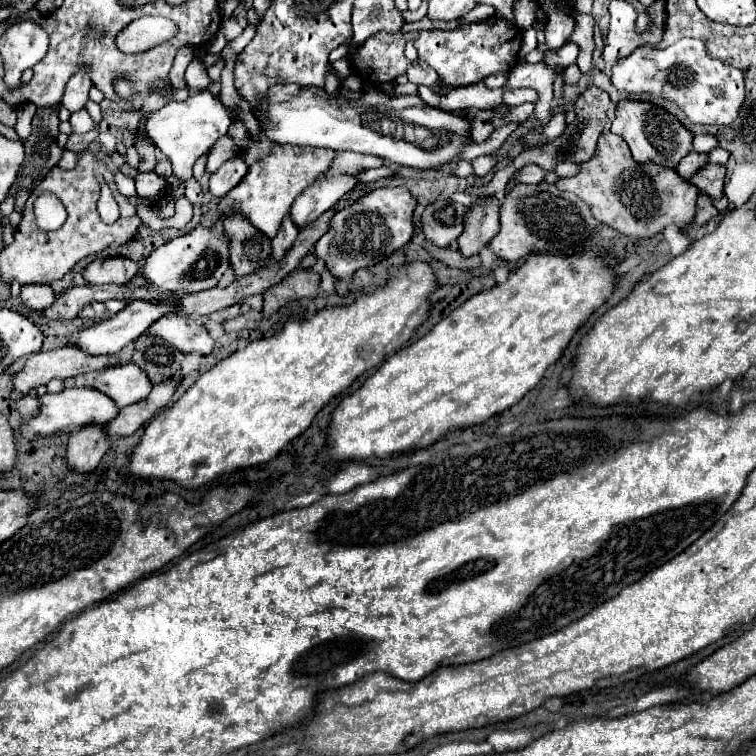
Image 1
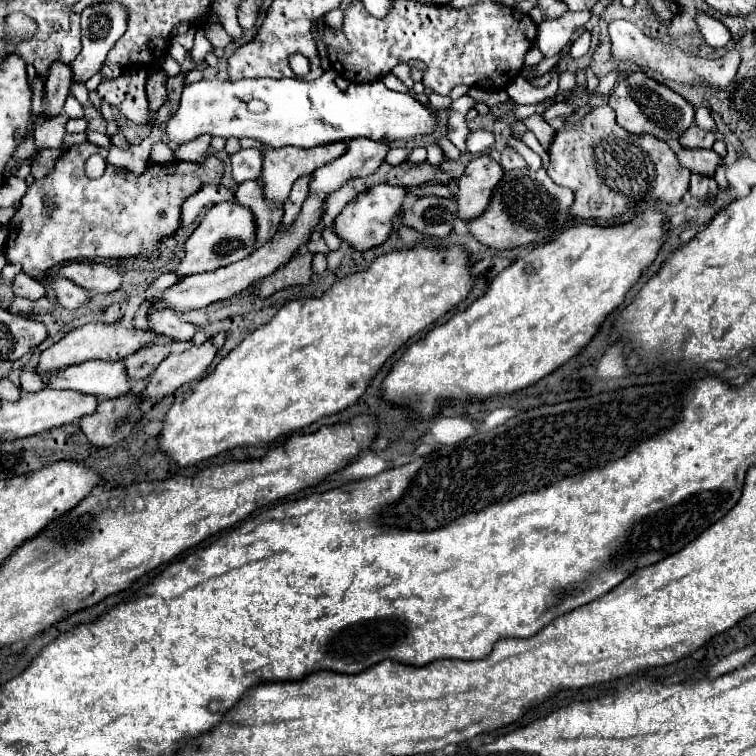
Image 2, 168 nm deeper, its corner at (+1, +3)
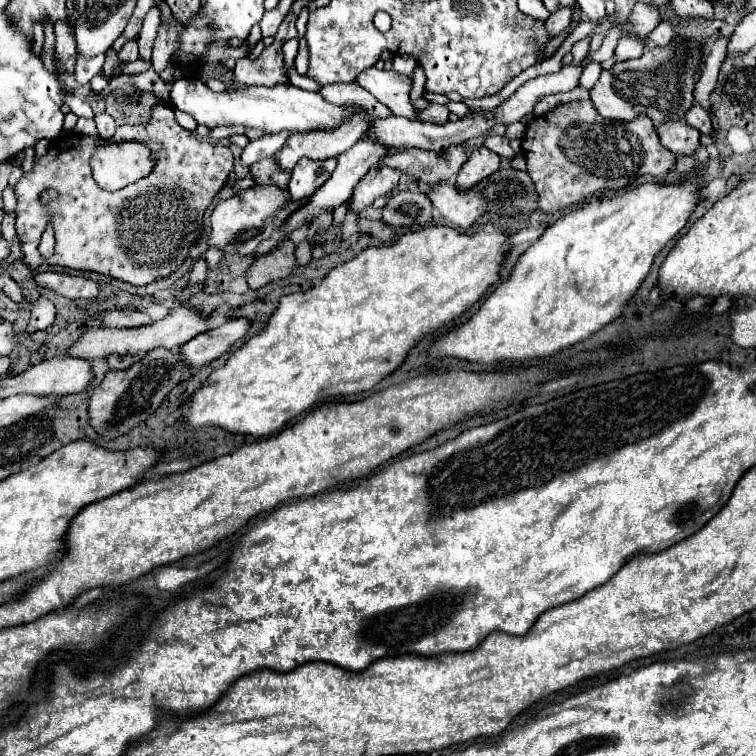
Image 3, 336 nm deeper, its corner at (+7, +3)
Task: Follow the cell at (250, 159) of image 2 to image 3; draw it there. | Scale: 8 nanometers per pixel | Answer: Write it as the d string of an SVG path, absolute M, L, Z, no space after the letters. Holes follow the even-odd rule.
M280 131L280 135L262 135L260 139L250 141L244 147L242 153L242 163L244 165L252 165L264 157L274 157L276 151L280 151L280 147L284 147L286 139L288 139L288 131Z

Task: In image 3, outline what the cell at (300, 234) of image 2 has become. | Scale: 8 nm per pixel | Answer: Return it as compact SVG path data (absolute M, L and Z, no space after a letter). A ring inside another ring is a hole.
M362 139L362 141L358 141L352 149L348 149L346 153L342 153L342 155L338 157L338 167L336 167L336 171L332 173L332 177L308 199L308 203L306 203L304 207L300 207L296 213L292 213L292 215L288 217L286 233L290 235L292 231L300 229L304 223L312 223L312 221L322 213L322 209L334 209L334 207L338 207L340 203L348 201L348 199L352 197L352 191L354 191L356 183L358 183L358 181L368 173L368 169L374 167L386 153L390 153L388 147L384 147L382 143L376 143L376 141L372 141L372 139Z

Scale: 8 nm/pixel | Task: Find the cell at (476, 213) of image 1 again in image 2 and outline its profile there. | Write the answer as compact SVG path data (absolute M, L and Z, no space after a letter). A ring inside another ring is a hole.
M488 153L472 159L458 179L458 217L462 221L470 221L484 215L492 191L500 179L502 167L488 157Z

